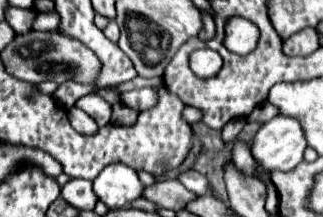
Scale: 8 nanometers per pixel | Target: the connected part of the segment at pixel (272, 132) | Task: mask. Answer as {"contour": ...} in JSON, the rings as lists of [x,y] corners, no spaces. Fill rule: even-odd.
{"contour":[[[275,116],[257,130],[251,142],[251,156],[255,162],[265,166],[267,172],[287,172],[303,160],[305,148],[307,142],[299,122],[293,118]]]}

